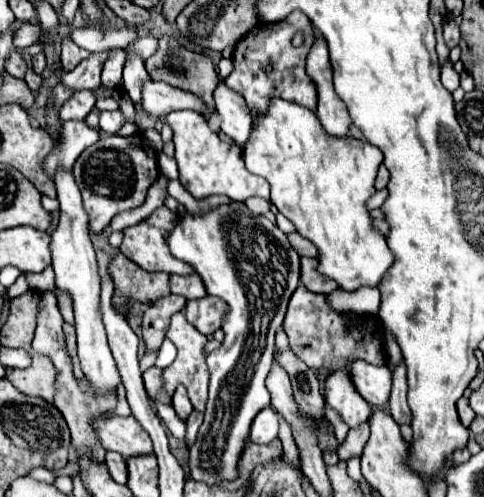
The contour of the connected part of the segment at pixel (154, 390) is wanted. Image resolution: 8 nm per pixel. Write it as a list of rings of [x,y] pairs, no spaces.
[[[154,366],[148,368],[148,370],[144,372],[144,386],[146,386],[146,392],[148,392],[150,398],[156,398],[156,400],[160,400],[160,402],[164,402],[164,404],[170,404],[170,396],[168,396],[166,392],[162,392],[164,388],[162,388],[160,372],[162,372],[162,370],[158,370],[158,368],[154,368]]]

